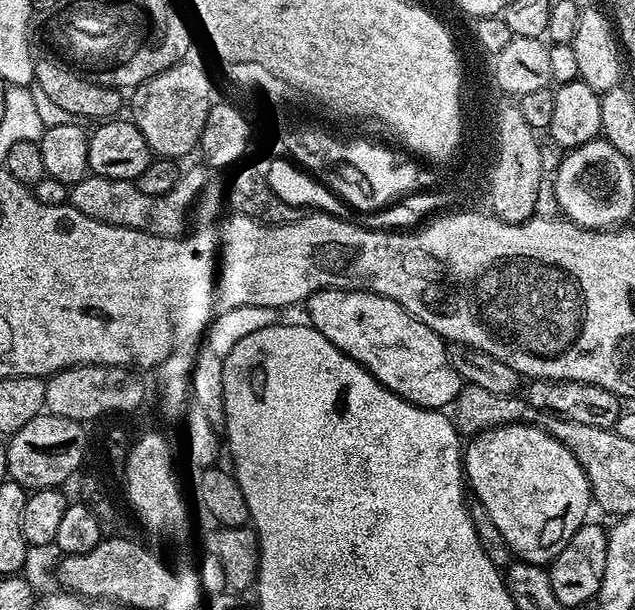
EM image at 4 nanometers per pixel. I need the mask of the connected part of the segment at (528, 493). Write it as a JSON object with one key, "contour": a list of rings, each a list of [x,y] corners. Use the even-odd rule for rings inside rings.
{"contour":[[[511,423],[482,431],[467,444],[464,453],[464,473],[471,494],[480,498],[505,544],[516,551],[526,563],[551,564],[566,549],[570,537],[589,518],[588,506],[593,506],[592,486],[572,450],[550,433],[530,423]]]}

